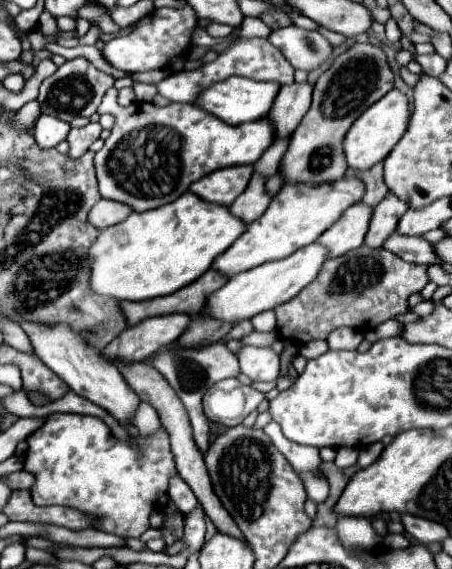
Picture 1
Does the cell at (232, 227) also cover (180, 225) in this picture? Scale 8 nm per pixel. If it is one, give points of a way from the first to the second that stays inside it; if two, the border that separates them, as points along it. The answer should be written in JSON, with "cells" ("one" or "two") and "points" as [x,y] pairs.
{"cells":"one","points":[[187,225]]}

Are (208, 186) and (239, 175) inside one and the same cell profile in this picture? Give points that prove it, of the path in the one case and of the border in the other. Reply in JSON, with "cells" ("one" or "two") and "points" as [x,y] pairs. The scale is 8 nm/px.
{"cells":"one","points":[[230,174]]}

